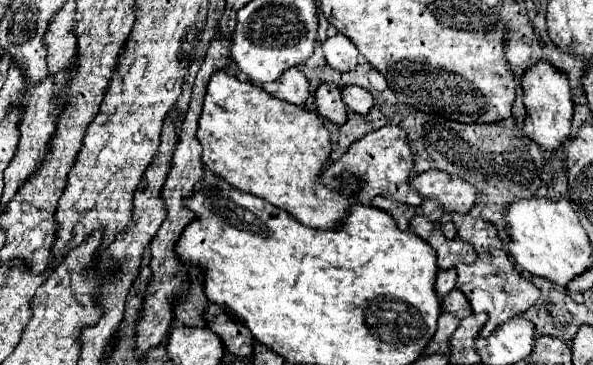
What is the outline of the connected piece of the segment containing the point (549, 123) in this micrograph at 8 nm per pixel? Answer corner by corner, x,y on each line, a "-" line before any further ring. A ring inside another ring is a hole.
534,63
530,71
522,73
520,77
524,89
524,133
532,137
544,151
554,151
562,145
562,141
570,135
570,121
572,121
572,93
570,83
558,67
550,67
550,63

